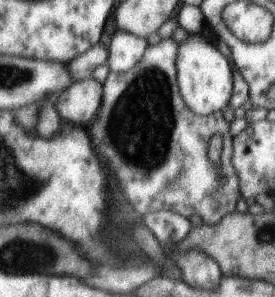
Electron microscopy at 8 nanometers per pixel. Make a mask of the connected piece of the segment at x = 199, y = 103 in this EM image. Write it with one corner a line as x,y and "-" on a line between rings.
200,33
179,45
177,84
180,86
182,99
195,114
207,116
222,110
232,98
232,70
228,60
205,40

